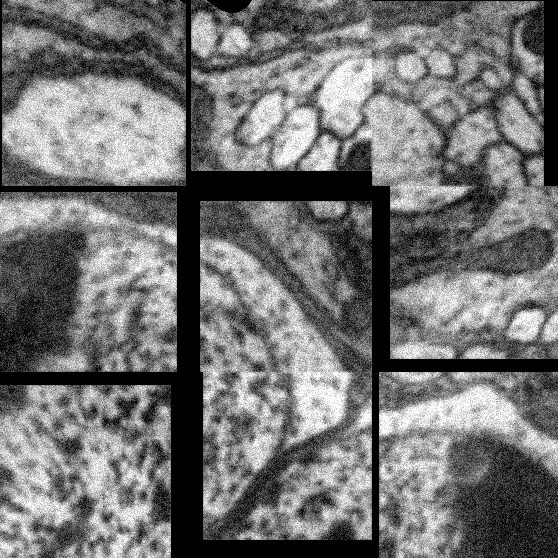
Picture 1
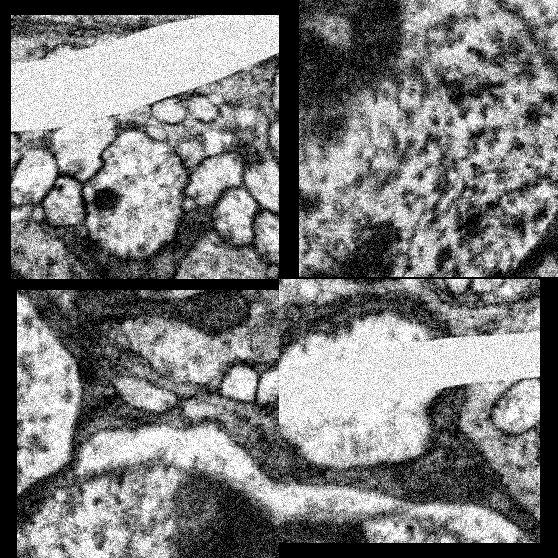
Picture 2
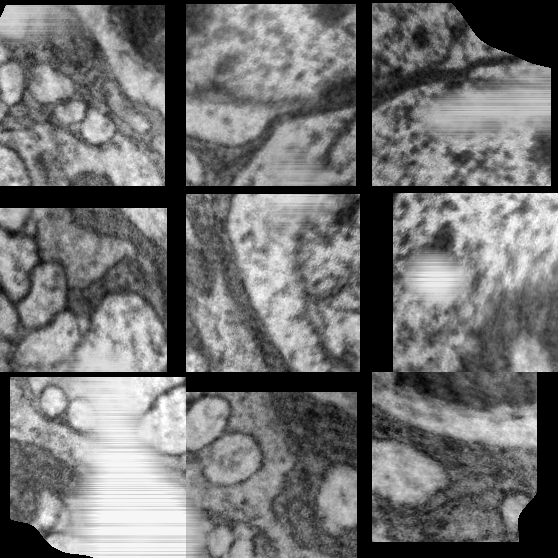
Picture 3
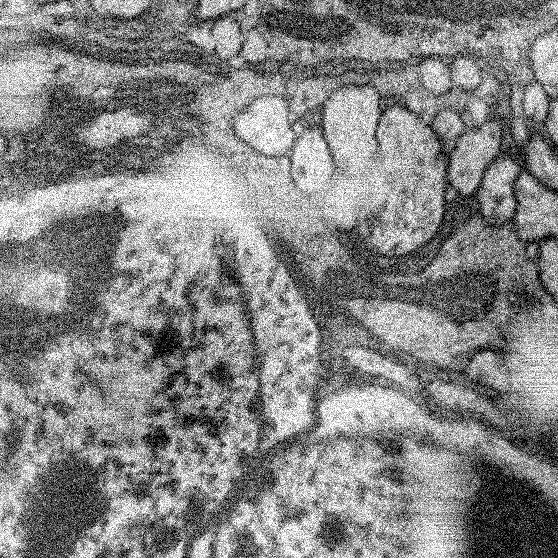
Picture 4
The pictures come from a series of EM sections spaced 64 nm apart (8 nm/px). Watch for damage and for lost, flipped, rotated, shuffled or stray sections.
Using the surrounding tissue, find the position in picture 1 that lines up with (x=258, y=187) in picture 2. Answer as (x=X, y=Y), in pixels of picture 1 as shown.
(x=519, y=138)

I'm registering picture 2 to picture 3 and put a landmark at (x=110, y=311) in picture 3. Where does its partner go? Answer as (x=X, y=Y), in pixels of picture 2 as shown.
(x=163, y=231)

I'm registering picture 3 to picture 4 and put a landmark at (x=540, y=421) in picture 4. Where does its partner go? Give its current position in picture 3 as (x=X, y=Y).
(x=77, y=68)

